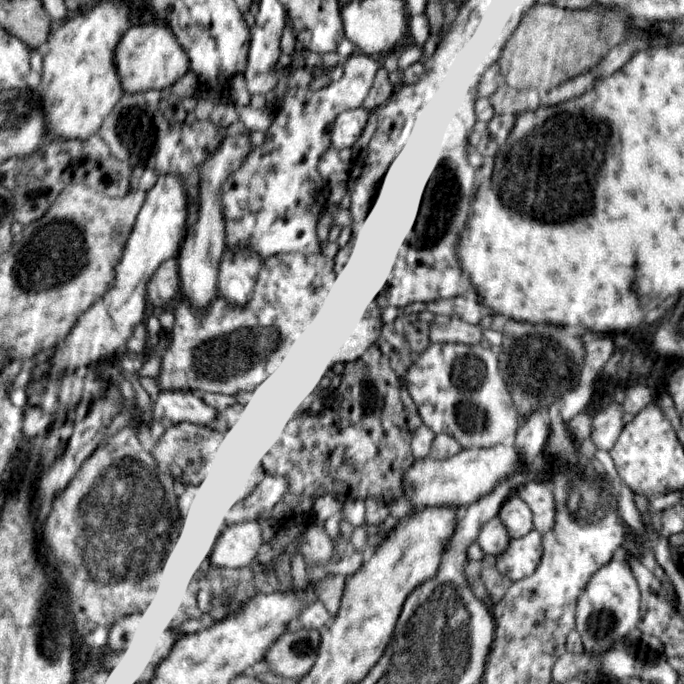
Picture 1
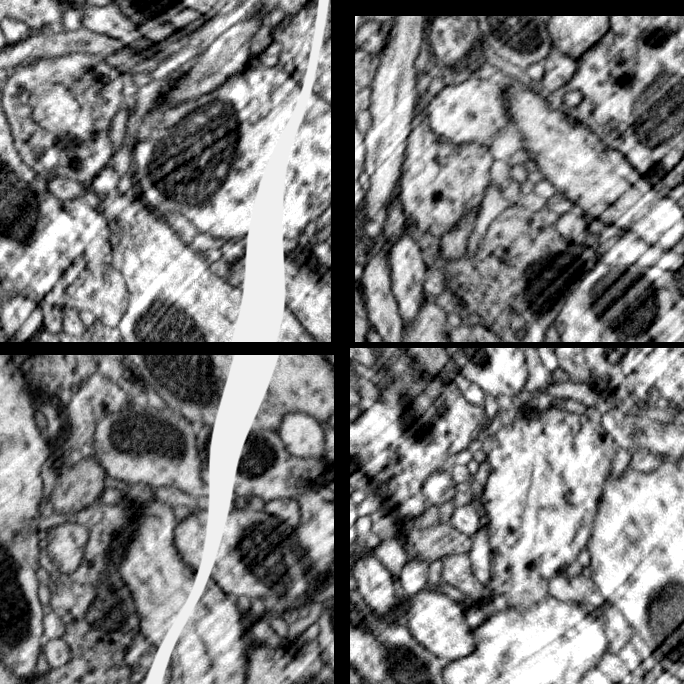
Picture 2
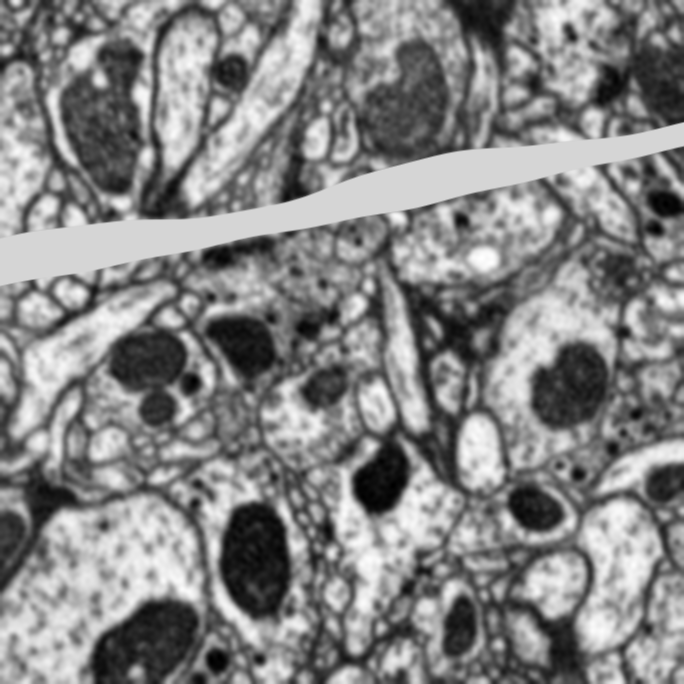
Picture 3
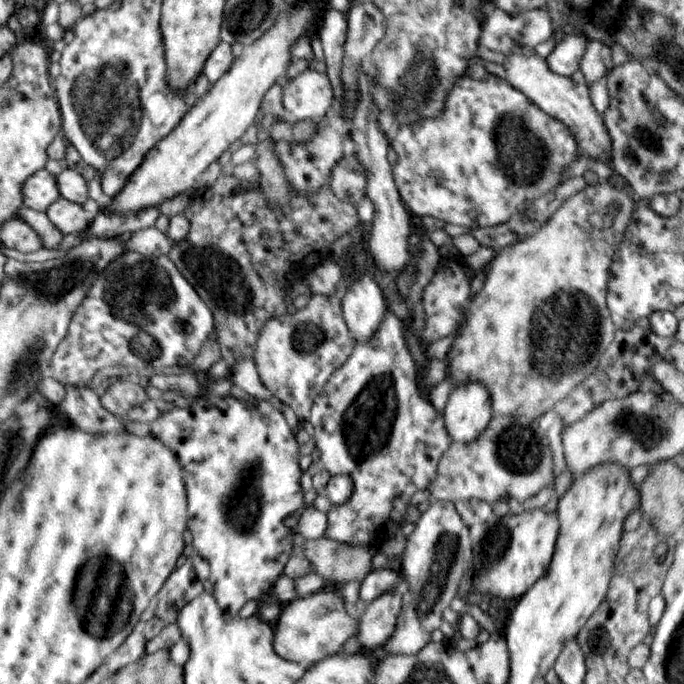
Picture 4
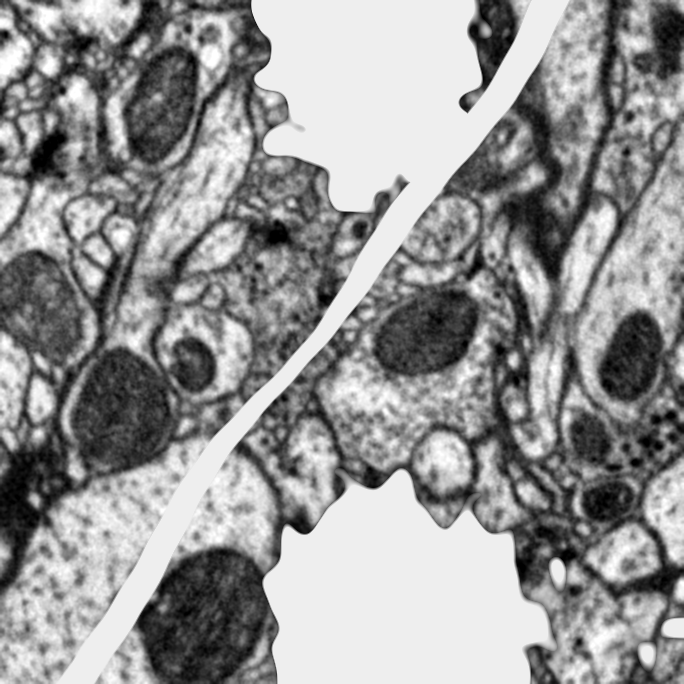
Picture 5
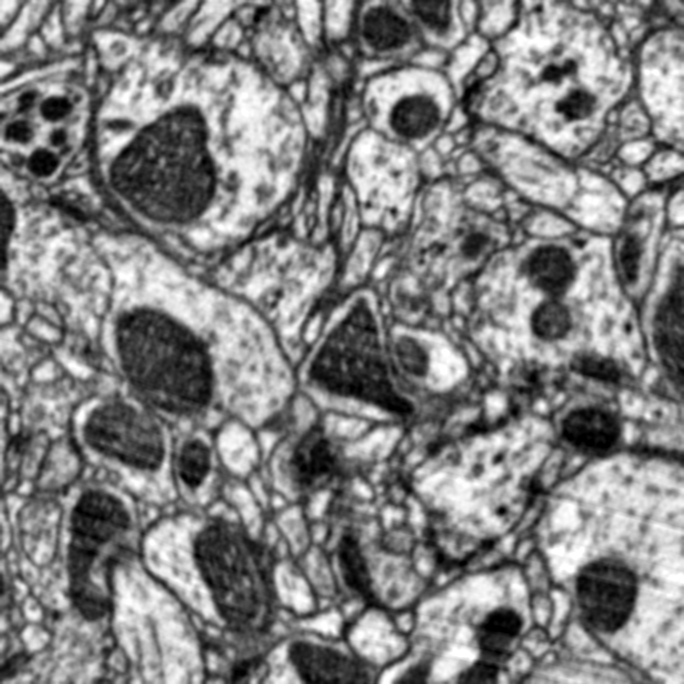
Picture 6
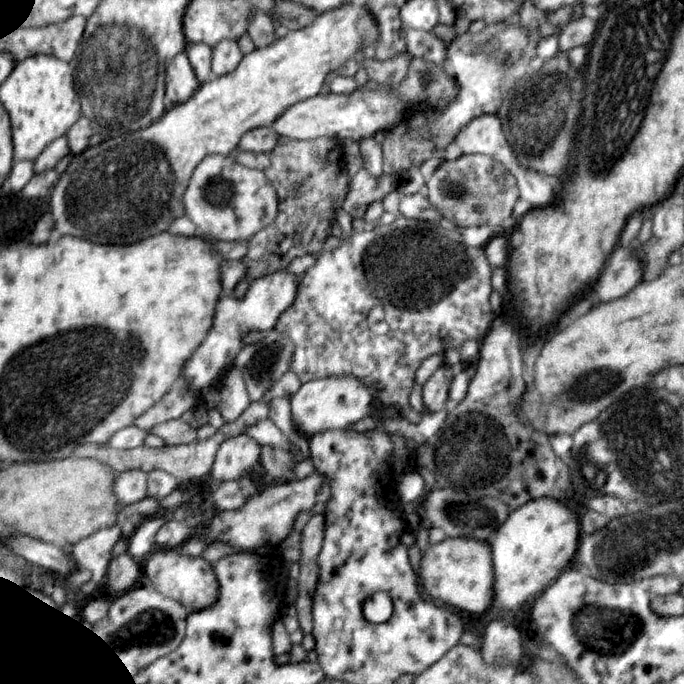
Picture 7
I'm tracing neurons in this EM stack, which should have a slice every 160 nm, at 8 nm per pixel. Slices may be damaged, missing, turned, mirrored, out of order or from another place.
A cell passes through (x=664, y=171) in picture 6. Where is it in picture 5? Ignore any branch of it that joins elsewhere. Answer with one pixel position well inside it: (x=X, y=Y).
(x=84, y=216)

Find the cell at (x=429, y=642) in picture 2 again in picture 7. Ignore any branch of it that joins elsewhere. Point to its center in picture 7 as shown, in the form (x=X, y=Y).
(x=191, y=582)

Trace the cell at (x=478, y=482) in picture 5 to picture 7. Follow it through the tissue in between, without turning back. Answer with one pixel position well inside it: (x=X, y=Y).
(x=269, y=518)

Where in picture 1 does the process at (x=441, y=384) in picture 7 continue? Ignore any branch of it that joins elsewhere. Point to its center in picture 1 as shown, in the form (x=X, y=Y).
(x=163, y=284)

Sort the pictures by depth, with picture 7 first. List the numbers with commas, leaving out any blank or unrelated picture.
7, 5, 1, 3, 4, 2, 6

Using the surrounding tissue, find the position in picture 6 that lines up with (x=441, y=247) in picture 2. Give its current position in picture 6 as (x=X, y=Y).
(x=371, y=226)

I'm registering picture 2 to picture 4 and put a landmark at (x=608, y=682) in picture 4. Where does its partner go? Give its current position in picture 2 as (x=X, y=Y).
(x=82, y=658)

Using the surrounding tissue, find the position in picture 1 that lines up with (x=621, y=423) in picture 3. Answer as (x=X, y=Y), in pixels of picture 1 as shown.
(x=34, y=192)

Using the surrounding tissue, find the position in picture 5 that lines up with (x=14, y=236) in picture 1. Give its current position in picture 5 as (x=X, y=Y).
(x=671, y=380)

